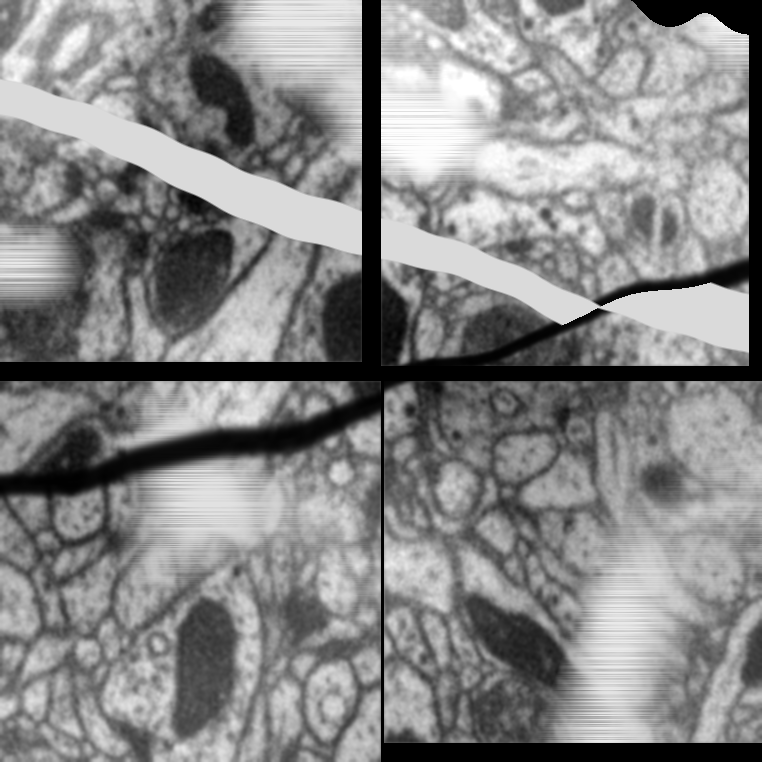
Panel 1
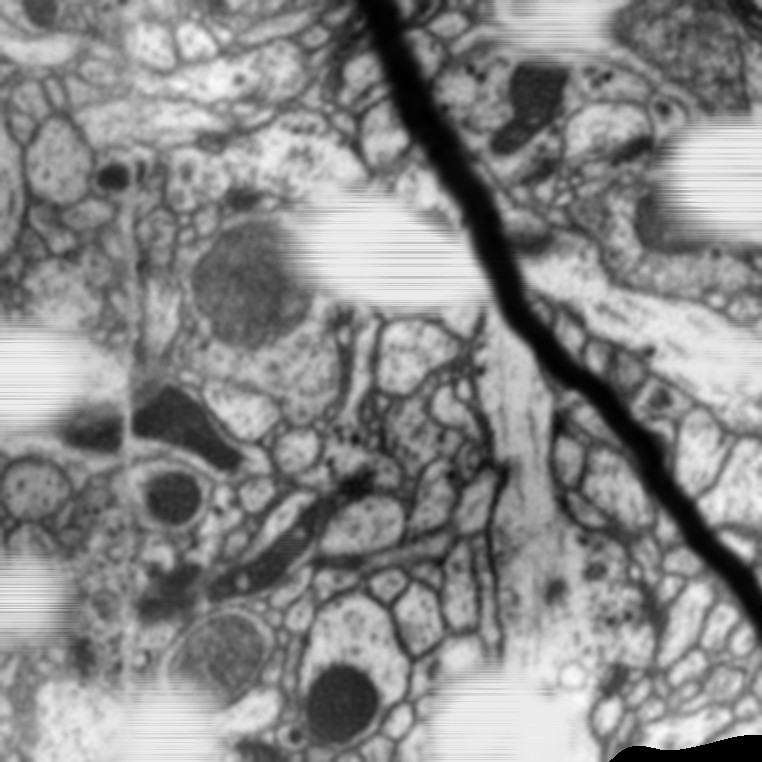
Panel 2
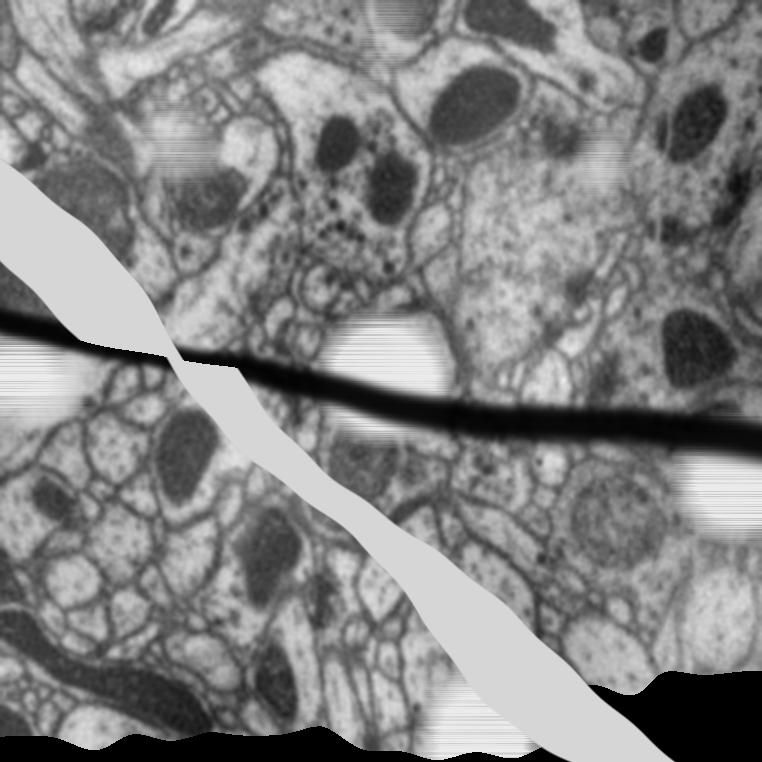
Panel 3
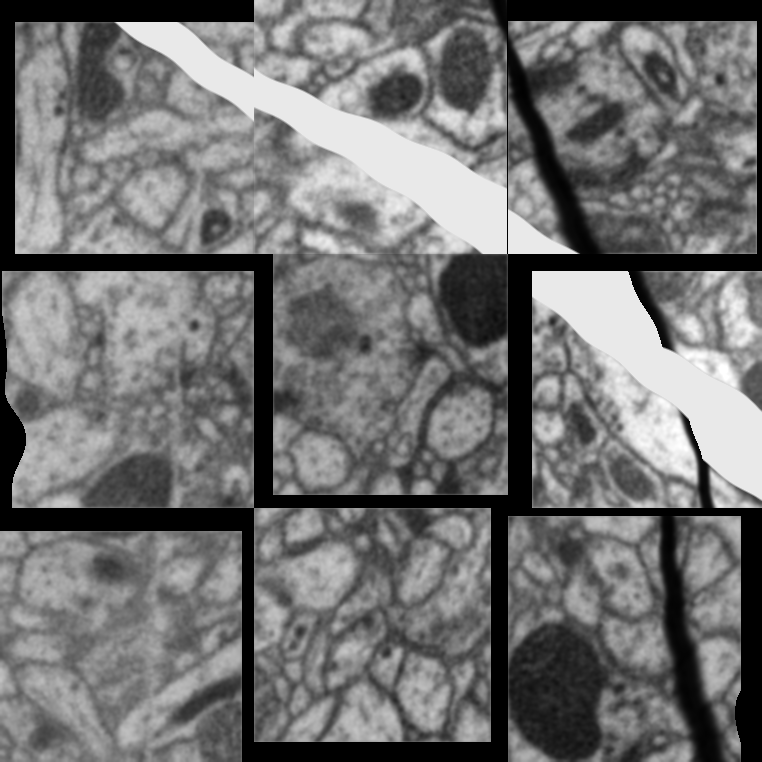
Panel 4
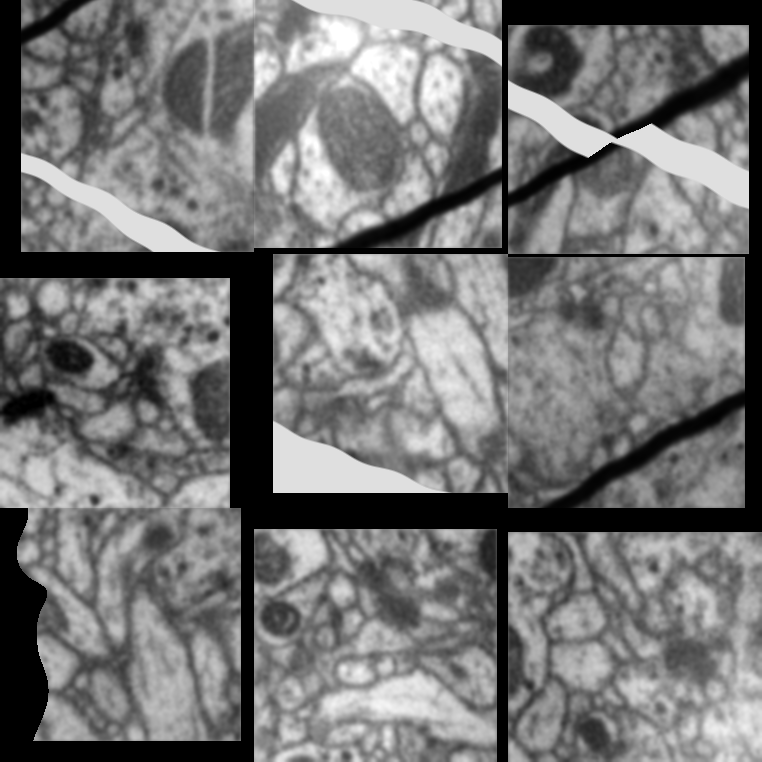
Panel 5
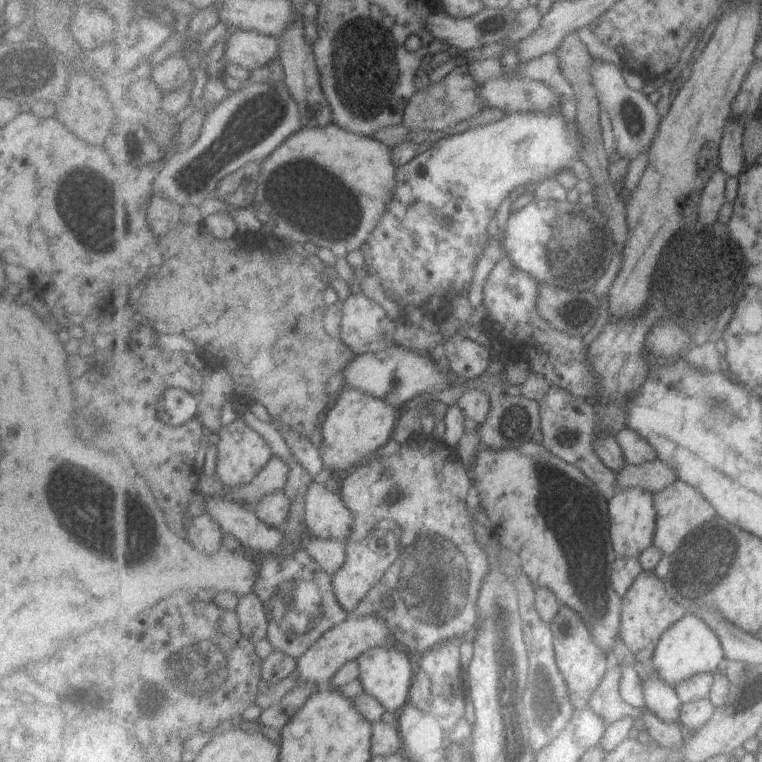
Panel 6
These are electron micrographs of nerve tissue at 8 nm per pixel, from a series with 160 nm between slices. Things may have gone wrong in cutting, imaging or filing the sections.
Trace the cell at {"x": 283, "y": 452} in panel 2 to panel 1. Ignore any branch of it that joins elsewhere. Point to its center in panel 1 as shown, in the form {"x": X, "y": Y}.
{"x": 456, "y": 488}

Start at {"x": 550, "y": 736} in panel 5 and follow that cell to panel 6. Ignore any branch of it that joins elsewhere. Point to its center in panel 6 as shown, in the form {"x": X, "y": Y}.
{"x": 302, "y": 74}

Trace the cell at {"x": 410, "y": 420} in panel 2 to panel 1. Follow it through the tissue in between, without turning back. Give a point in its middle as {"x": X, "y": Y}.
{"x": 319, "y": 513}

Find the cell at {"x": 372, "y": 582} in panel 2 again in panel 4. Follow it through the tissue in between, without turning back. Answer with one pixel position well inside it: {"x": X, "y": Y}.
{"x": 390, "y": 659}

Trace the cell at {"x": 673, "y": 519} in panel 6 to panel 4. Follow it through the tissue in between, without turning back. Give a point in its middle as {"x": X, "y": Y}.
{"x": 709, "y": 562}

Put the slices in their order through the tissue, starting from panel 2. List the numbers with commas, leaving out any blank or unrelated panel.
2, 1, 4, 3, 6, 5

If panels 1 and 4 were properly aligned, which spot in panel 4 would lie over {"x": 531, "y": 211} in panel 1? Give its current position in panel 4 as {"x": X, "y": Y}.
{"x": 308, "y": 219}

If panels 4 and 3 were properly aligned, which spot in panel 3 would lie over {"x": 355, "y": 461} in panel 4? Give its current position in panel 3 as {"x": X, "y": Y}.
{"x": 516, "y": 387}

